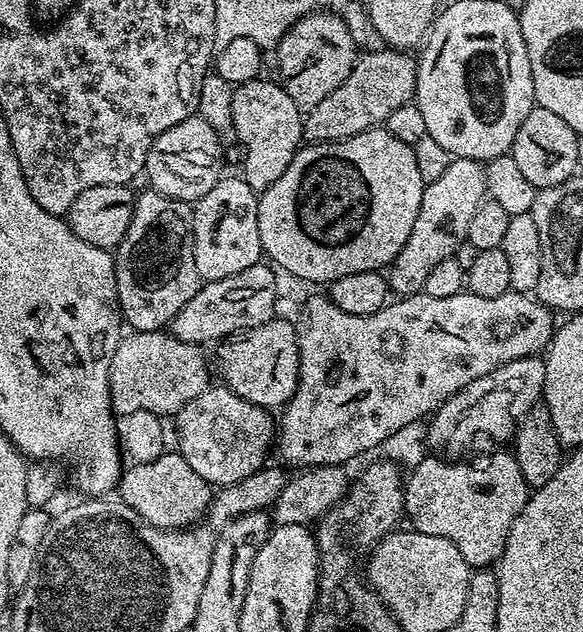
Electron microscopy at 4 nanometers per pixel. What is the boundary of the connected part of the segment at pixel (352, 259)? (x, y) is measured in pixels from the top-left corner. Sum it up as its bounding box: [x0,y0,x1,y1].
[257,126,425,285]

